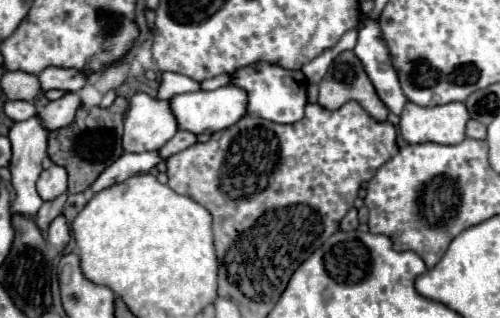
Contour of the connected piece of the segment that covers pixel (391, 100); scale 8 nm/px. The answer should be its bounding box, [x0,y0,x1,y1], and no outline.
[354,18,408,114]

